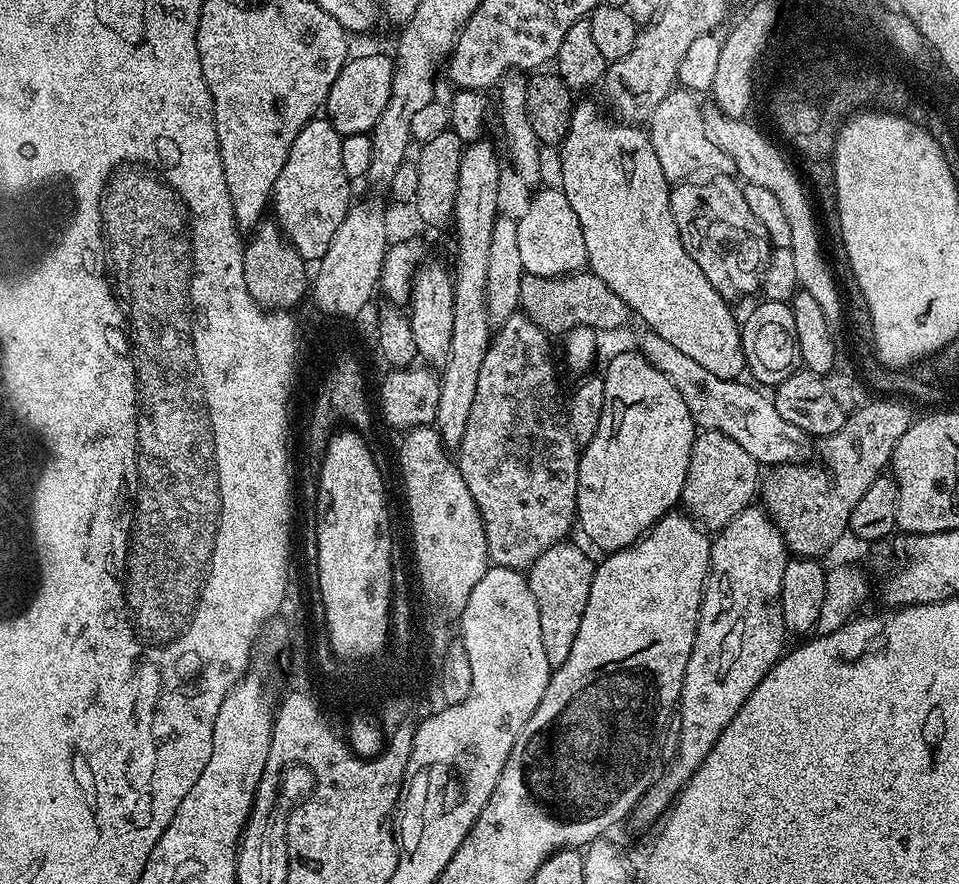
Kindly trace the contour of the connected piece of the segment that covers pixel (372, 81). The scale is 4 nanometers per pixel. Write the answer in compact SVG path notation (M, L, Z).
M376 52L370 53L369 56L353 55L344 63L338 78L334 78L334 86L330 90L326 105L326 119L334 126L334 130L340 132L341 137L371 133L382 110L386 110L393 67L394 60L391 55L379 56Z

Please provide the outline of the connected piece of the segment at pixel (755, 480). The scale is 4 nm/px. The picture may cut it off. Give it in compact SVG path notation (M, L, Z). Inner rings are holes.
M701 431L697 435L692 453L690 466L686 470L686 482L682 504L687 515L699 522L705 529L719 530L725 528L744 508L757 499L758 485L762 480L762 468L757 464L734 438L721 432Z

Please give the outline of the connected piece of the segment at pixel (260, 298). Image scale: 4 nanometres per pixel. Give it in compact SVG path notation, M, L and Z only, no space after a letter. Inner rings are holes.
M261 222L256 225L254 235L256 237L252 241L244 244L244 277L250 298L254 298L254 302L265 310L292 310L303 296L309 295L309 265L284 237L279 224Z

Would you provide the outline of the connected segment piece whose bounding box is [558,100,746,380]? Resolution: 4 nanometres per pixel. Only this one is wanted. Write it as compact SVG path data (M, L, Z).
M584 100L581 104L579 101L572 110L570 130L566 134L563 144L558 148L558 152L560 152L560 181L558 184L566 194L567 200L570 201L574 214L578 214L578 222L582 222L582 238L586 238L586 254L588 255L587 267L598 278L602 278L602 282L606 282L606 286L612 288L614 294L618 294L618 298L622 298L622 302L626 302L629 313L636 315L637 312L648 323L647 327L662 338L666 338L666 342L670 342L670 346L682 350L682 354L694 358L694 362L698 362L698 366L710 370L710 374L718 374L718 378L737 379L741 375L739 372L743 373L746 368L744 347L740 341L741 325L738 323L738 316L736 320L731 306L728 305L731 303L721 292L714 290L714 286L710 286L710 278L706 278L706 274L702 274L702 266L698 266L698 262L694 262L694 258L690 258L690 254L686 254L686 246L682 246L682 238L678 234L674 214L670 214L670 182L666 178L666 174L662 174L662 166L658 163L658 154L654 154L651 135L643 127L612 120L604 120L599 106L594 101Z

